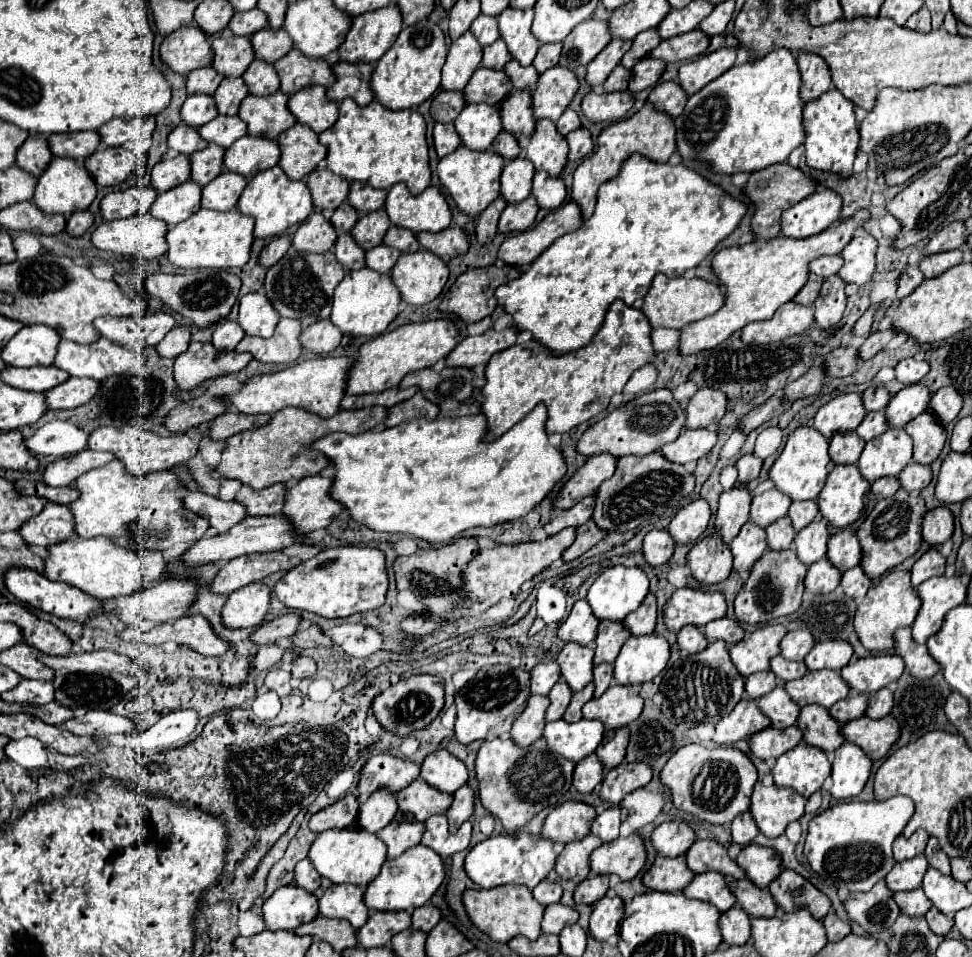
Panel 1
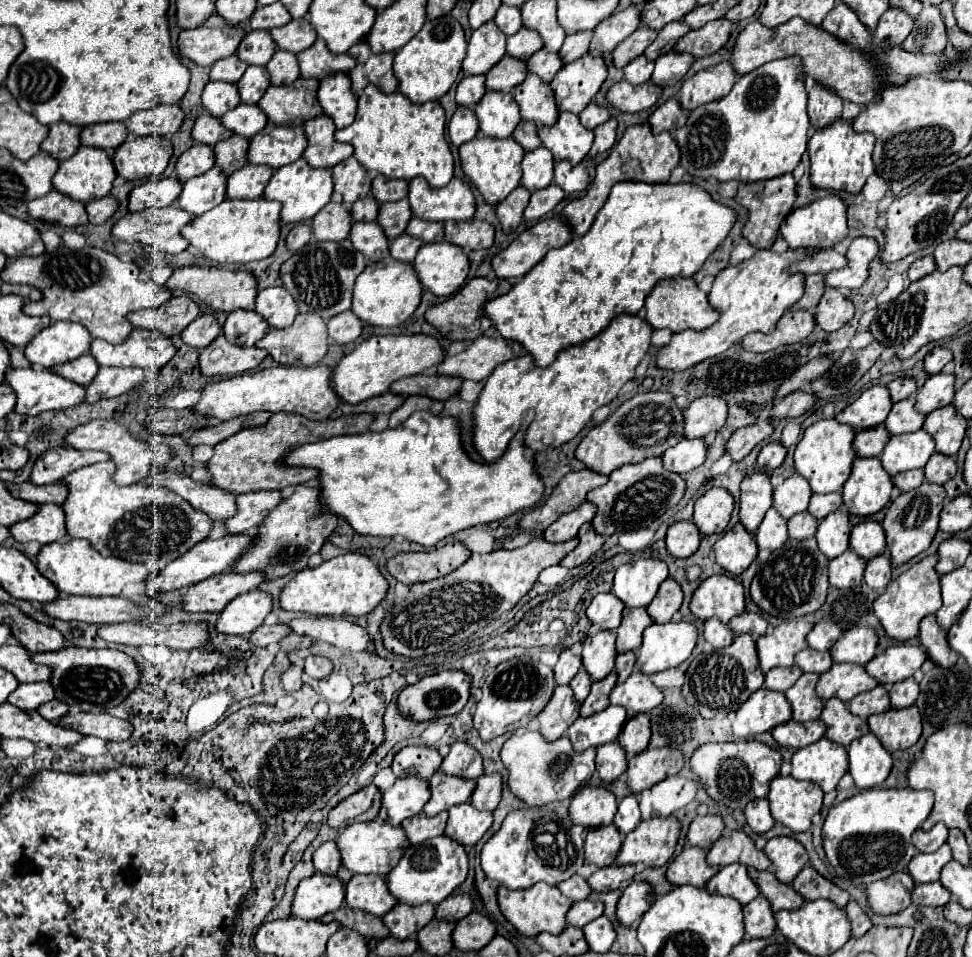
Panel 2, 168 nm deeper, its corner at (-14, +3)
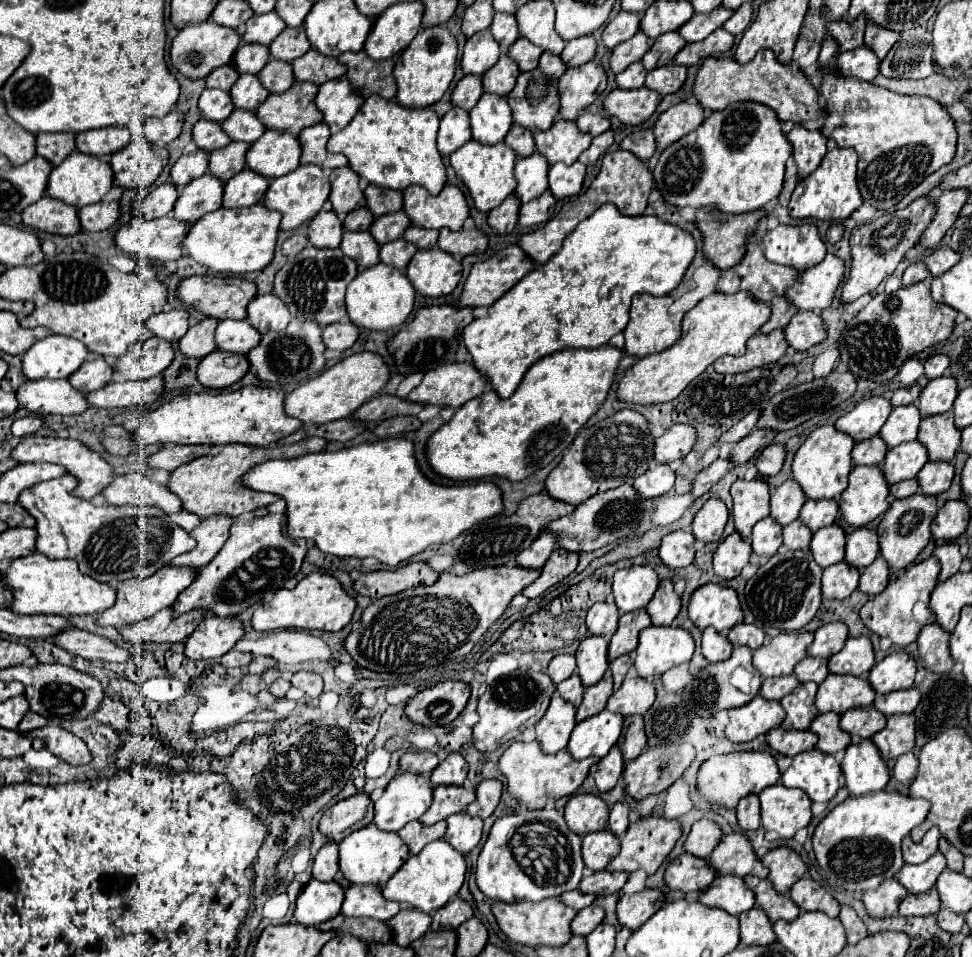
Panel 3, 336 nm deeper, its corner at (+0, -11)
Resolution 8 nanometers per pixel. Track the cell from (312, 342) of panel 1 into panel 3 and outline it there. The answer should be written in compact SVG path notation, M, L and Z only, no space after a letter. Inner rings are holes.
M344 318L344 320L334 322L334 324L324 328L322 342L330 350L346 350L346 348L350 348L356 342L358 332L360 330L354 324L350 324L348 318Z

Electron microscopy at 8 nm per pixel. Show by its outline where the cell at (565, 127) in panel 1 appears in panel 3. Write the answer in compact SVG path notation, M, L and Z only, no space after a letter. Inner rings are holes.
M582 114L580 118L576 118L576 124L580 132L590 136L598 136L610 128L610 120L604 114Z

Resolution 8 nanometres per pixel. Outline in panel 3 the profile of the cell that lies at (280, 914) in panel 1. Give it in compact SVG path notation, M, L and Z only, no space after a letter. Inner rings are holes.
M310 880L296 898L294 920L302 926L320 926L334 918L342 904L342 886L338 882Z

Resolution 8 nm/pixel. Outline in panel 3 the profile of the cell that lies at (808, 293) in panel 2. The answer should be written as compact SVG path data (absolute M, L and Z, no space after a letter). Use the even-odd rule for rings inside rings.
M778 296L772 302L772 316L770 320L760 328L764 334L776 330L776 328L786 328L786 324L790 322L790 318L794 316L794 312L798 312L798 308L794 308L794 304L790 304L790 300L786 296Z

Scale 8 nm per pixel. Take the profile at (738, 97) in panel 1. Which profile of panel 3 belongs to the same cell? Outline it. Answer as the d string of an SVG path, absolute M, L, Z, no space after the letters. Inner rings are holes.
M752 100L732 102L724 110L714 110L712 114L708 114L696 130L662 150L654 168L654 180L664 200L678 208L718 206L726 214L742 214L766 206L780 194L784 182L784 164L790 156L792 144L782 132L782 122L778 122L778 116L772 108L760 102L756 104Z

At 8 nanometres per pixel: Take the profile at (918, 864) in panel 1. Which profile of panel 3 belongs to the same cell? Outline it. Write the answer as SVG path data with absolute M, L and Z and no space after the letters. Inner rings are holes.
M936 852L934 856L930 856L926 862L918 866L904 864L902 870L898 872L898 880L900 884L904 884L904 888L910 894L922 894L934 886L936 878L940 876L944 868L946 868L946 860L940 852Z

